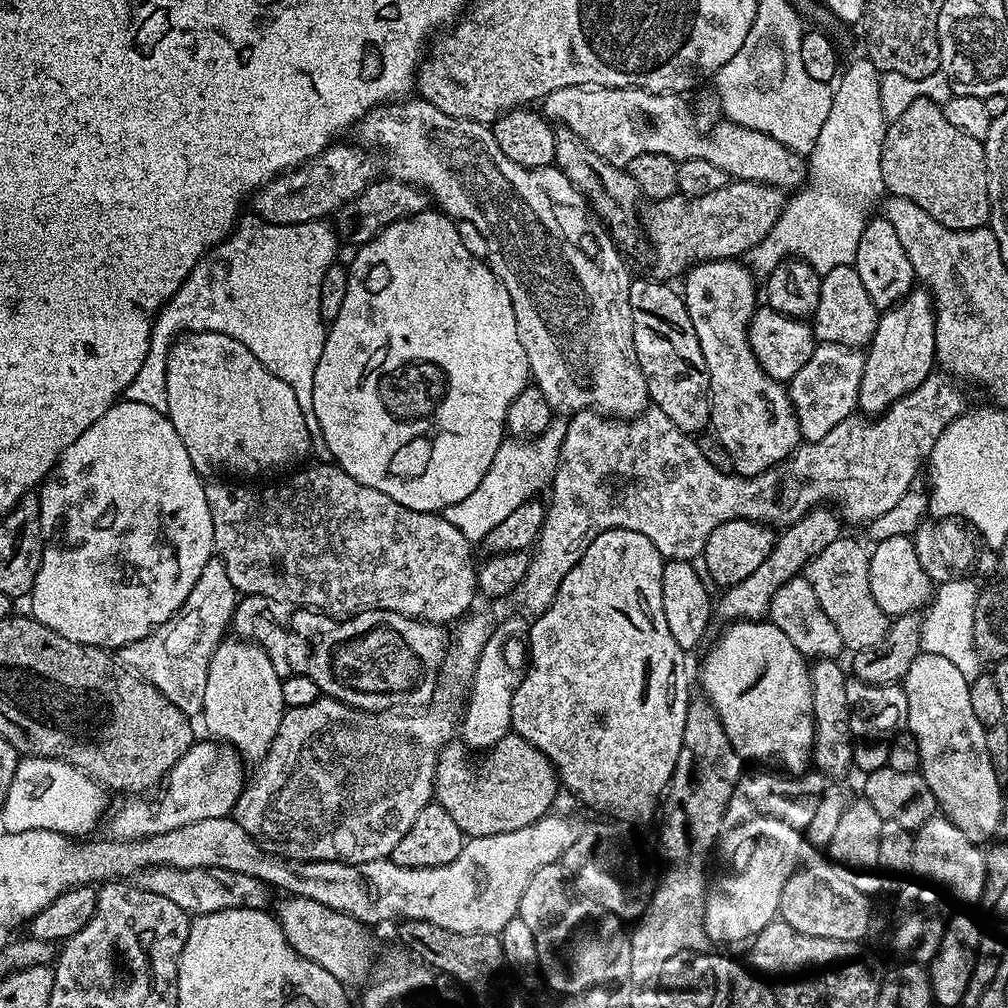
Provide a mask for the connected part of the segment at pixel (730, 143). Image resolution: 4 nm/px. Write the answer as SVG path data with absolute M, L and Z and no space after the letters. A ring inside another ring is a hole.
M723 122L717 128L705 131L708 140L700 140L698 158L714 162L732 180L756 180L759 184L774 184L781 190L796 190L801 187L806 172L806 160L799 151L790 149L782 142L731 122Z

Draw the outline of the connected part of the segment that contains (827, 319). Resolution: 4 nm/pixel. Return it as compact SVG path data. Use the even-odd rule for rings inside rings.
M853 265L834 266L834 270L823 273L820 282L820 301L811 321L812 330L816 334L817 341L825 344L851 344L853 346L867 345L876 332L878 323L878 311L868 288L864 285L865 277Z

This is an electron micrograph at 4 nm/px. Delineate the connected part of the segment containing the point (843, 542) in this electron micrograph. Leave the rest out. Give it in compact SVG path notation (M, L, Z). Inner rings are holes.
M844 534L818 553L806 569L807 580L814 586L828 617L840 629L845 649L848 650L874 646L888 633L890 616L879 608L871 593L869 555L867 547L864 549L858 541Z

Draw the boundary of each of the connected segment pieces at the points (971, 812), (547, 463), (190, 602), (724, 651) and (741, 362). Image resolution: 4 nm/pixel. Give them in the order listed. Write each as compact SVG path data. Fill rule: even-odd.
M921 651L914 662L910 662L910 670L904 675L902 687L908 699L906 728L918 738L920 775L924 777L926 786L930 786L939 811L947 820L958 826L958 830L962 830L972 844L984 846L1000 828L1000 819L1004 816L1004 796L1000 793L1001 777L996 775L990 750L986 746L986 727L975 716L970 704L969 683L969 677L958 664L942 654Z
M552 422L543 433L531 438L508 438L500 445L498 454L494 454L494 462L490 462L490 470L478 482L478 490L474 494L462 498L454 506L444 509L442 515L455 528L459 528L470 542L482 542L498 522L514 514L518 506L533 499L540 487L547 485L556 472L556 464L560 460L560 447L564 441L565 425Z
M218 558L208 560L179 610L166 622L154 628L149 636L143 636L141 640L131 640L129 644L123 645L118 652L119 663L141 676L147 684L153 684L163 696L170 698L170 702L174 702L174 706L178 706L178 710L182 710L185 716L199 717L204 706L206 674L210 668L212 651L217 646L220 638L218 636L224 632L224 623L227 625L232 619L232 613L236 611L237 599L236 587L230 582L230 574L226 574L224 563Z
M742 620L732 622L727 625L728 628L724 632L724 637L716 644L716 649L708 656L708 661L704 664L704 673L701 674L700 680L704 683L704 692L717 714L720 716L722 726L726 730L726 734L733 742L738 742L739 747L745 753L749 752L756 760L761 760L761 765L768 766L772 764L781 764L783 771L788 774L800 774L809 767L810 761L814 756L814 745L816 743L816 720L812 716L812 673L810 671L809 661L804 653L800 652L798 646L794 646L794 642L790 642L790 638L782 630L778 630L778 626L771 622L757 622L754 620Z
M739 259L705 260L697 262L683 273L684 288L682 295L684 305L690 314L690 322L694 326L694 334L698 336L698 346L706 358L704 369L710 378L712 393L711 431L716 439L726 446L730 458L736 467L735 475L757 476L760 472L768 472L771 468L787 460L802 443L800 423L796 421L796 412L792 409L792 398L781 381L770 378L762 370L758 358L750 350L748 341L748 322L756 313L756 284L752 276L740 265Z

